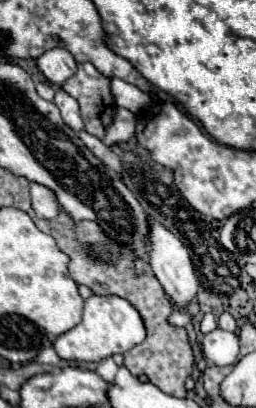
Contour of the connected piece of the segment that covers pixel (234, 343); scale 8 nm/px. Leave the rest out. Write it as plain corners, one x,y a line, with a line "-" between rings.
214,329
208,335
204,335
202,341
204,357
218,367
232,365
238,361
238,335
222,329

